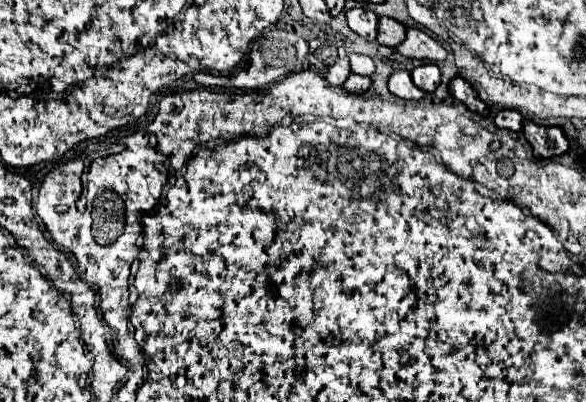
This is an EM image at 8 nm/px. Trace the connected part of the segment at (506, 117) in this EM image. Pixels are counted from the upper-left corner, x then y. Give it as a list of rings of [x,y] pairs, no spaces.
[[[501,110],[497,116],[495,116],[495,124],[497,128],[505,128],[505,130],[513,130],[513,132],[519,132],[521,130],[521,114],[517,110]]]

